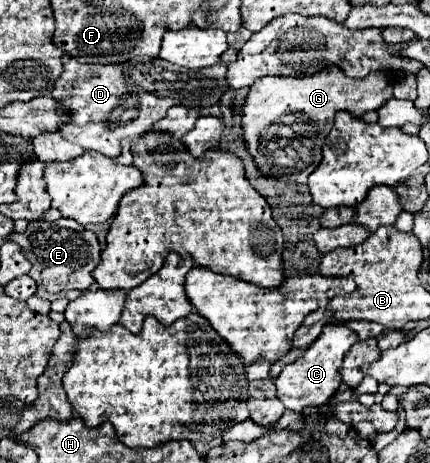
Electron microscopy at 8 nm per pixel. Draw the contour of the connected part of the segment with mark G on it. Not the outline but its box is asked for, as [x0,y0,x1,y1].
[242,66,394,184]

